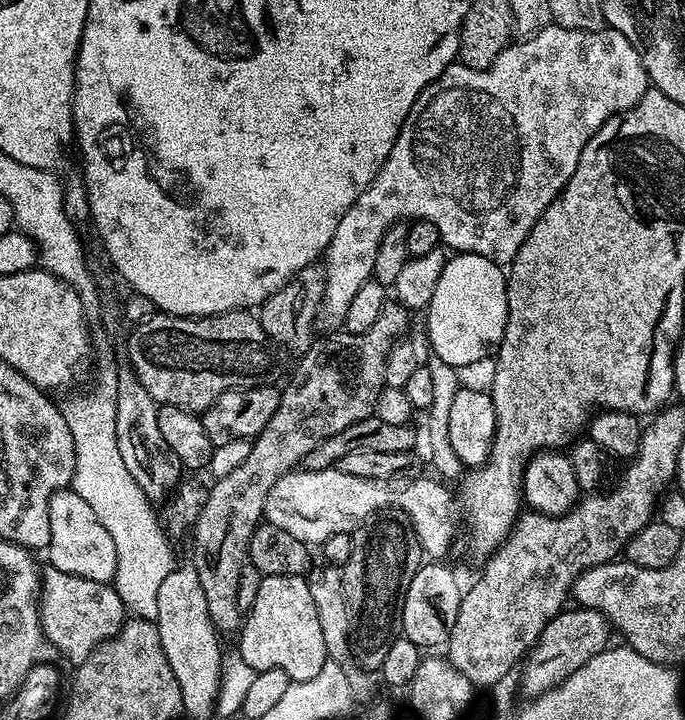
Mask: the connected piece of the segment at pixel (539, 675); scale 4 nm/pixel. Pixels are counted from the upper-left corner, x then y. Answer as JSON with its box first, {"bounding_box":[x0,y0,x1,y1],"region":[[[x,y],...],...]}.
{"bounding_box":[524,607,610,694],"region":[[[573,607],[573,612],[561,610],[542,630],[536,647],[528,653],[524,668],[525,693],[539,694],[557,688],[570,674],[574,674],[590,658],[594,658],[609,647],[610,621],[607,616],[593,608]]]}

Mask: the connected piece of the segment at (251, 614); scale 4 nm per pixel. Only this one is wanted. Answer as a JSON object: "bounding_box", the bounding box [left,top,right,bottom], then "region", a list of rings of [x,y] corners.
{"bounding_box":[238,576,330,682],"region":[[[304,576],[263,577],[258,586],[258,598],[254,598],[254,606],[246,614],[238,639],[238,653],[255,673],[282,672],[292,682],[314,678],[314,674],[318,674],[318,670],[322,670],[324,663],[330,659],[326,642],[322,638],[322,626],[318,626],[318,610],[314,606],[314,598],[310,598],[308,582]]]}

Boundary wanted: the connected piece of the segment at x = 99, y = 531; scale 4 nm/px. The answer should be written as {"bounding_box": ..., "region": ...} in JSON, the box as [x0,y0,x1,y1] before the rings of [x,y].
{"bounding_box":[46,490,116,585],"region":[[[71,490],[56,492],[48,503],[50,540],[46,549],[51,567],[79,580],[92,580],[95,584],[107,585],[116,578],[116,551],[106,528],[94,518],[94,512],[80,495]]]}

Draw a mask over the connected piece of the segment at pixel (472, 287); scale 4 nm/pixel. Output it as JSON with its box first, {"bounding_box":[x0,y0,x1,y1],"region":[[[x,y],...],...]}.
{"bounding_box":[424,252,508,368],"region":[[[473,252],[451,255],[424,314],[431,353],[455,368],[489,357],[505,333],[508,312],[507,275],[503,267]]]}

